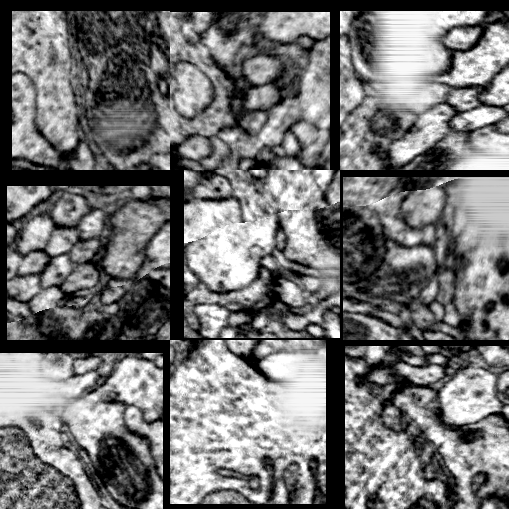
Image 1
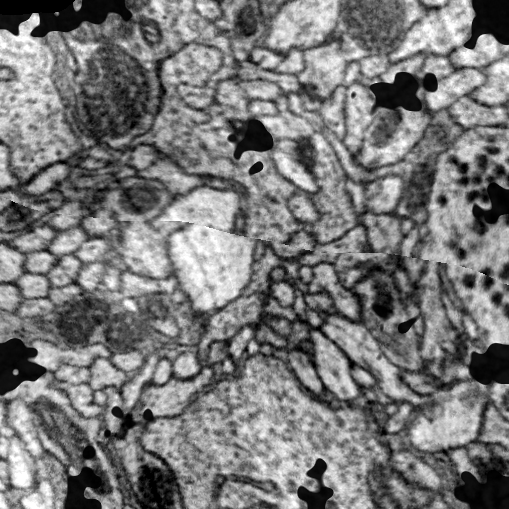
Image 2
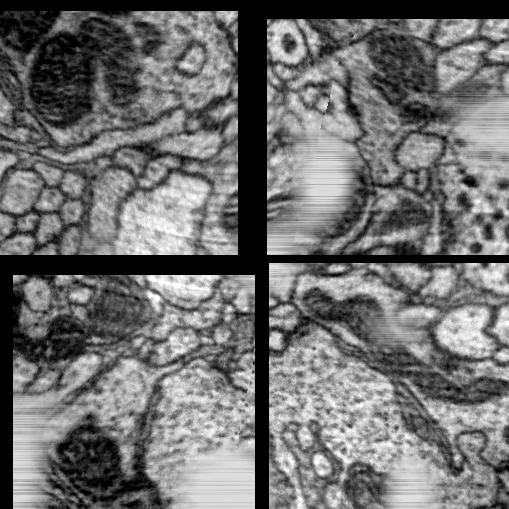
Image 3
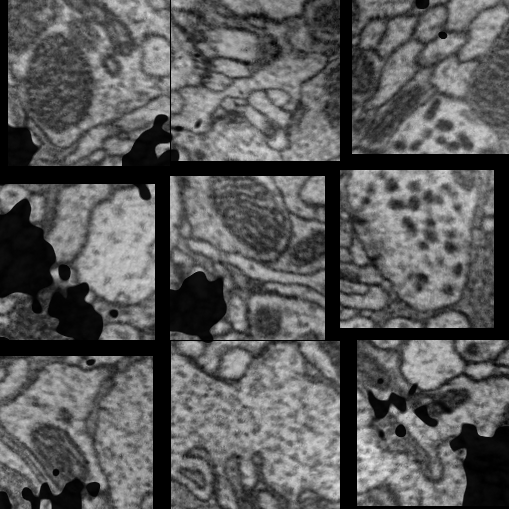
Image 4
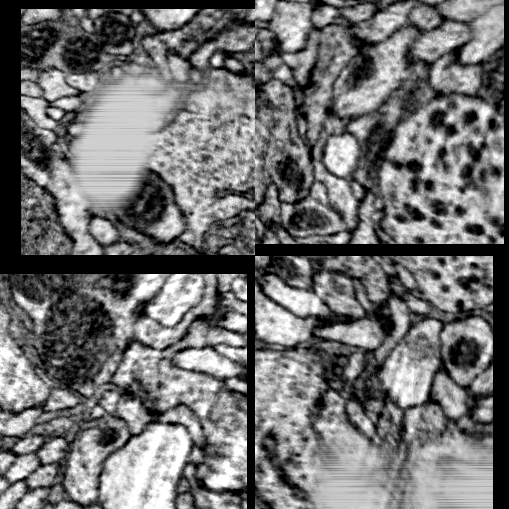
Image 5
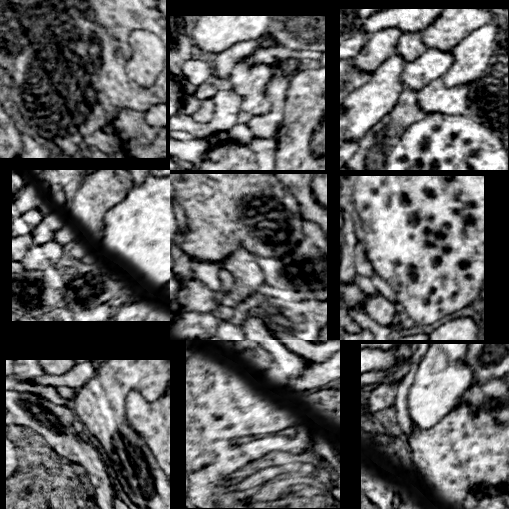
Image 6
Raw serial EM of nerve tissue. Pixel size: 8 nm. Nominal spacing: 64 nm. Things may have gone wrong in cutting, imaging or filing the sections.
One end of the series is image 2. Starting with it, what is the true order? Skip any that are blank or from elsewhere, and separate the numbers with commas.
2, 5, 6, 1, 4, 3

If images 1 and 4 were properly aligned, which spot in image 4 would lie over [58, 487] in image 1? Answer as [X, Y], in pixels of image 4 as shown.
[7, 485]

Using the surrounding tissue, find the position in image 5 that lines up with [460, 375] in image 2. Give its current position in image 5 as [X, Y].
[405, 325]

